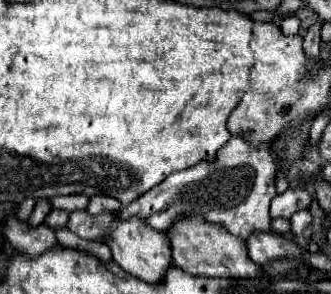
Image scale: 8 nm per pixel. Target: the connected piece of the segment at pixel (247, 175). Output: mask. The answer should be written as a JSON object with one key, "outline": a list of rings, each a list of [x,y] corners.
{"outline":[[[230,138],[220,150],[218,160],[200,162],[186,170],[170,174],[162,184],[148,190],[130,206],[118,212],[118,220],[132,216],[146,220],[158,232],[168,232],[178,216],[202,216],[210,224],[220,224],[228,234],[248,240],[254,232],[272,232],[268,206],[276,196],[274,178],[280,160],[274,148],[250,148],[242,138]]]}

